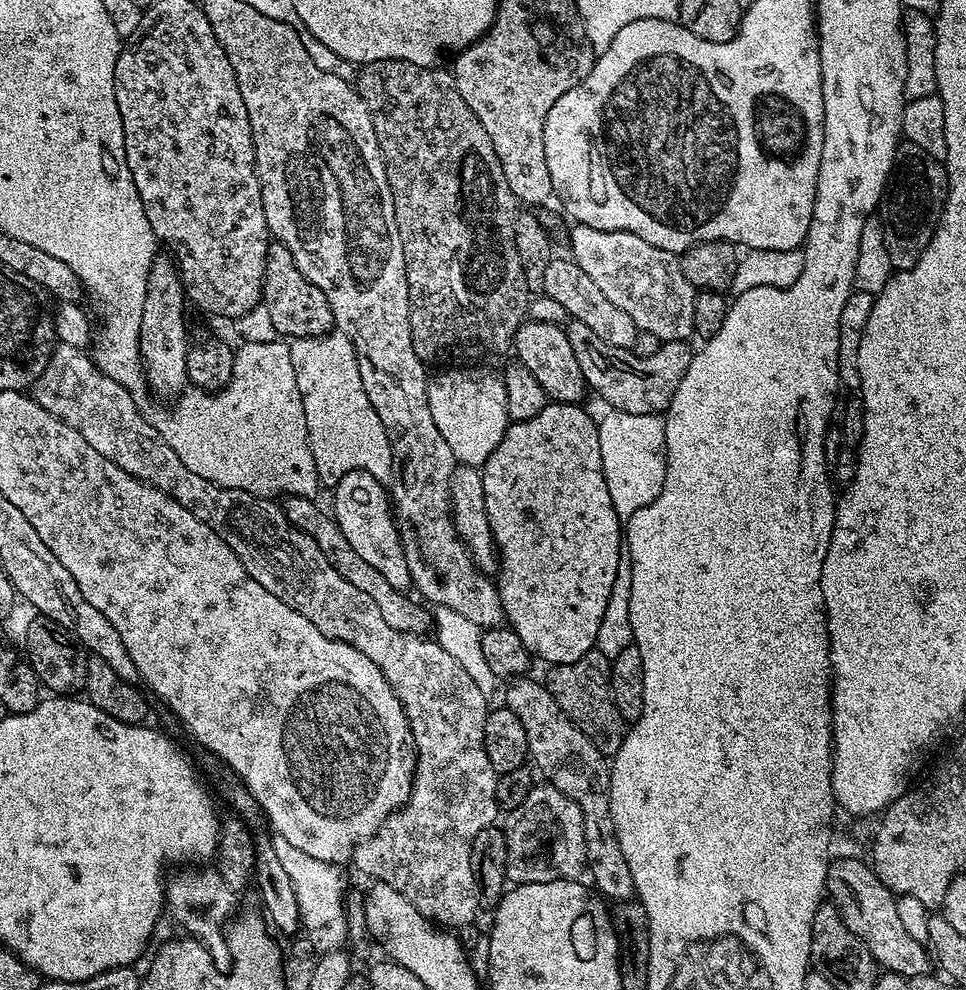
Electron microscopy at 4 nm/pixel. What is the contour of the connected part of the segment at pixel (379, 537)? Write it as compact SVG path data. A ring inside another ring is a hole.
M354 470L334 485L336 497L332 500L331 515L335 516L346 542L354 546L361 558L379 572L390 572L400 584L410 584L410 570L406 566L406 554L400 545L400 530L394 515L394 504L389 489L379 480L362 470Z

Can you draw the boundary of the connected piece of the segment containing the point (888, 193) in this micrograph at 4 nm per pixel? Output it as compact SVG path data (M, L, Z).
M901 142L896 147L894 171L888 176L884 186L884 198L878 209L879 219L884 226L886 250L892 259L893 269L912 268L914 262L926 250L930 238L936 233L940 215L944 213L944 203L948 197L948 174L945 165L930 158L926 150Z

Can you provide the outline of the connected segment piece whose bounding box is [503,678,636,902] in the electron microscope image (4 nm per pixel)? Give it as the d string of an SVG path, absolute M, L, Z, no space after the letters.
M516 678L507 685L503 703L522 722L526 730L528 754L535 771L541 772L547 783L553 784L566 798L570 798L582 810L584 833L586 834L587 875L592 875L591 883L601 897L612 902L631 900L636 895L634 878L630 878L630 866L618 846L618 834L614 830L614 818L610 814L610 794L608 793L609 761L596 749L591 740L576 723L554 702L543 683L529 678Z

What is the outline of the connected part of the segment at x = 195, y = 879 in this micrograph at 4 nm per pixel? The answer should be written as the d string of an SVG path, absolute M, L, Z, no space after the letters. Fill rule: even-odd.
M188 866L185 872L180 872L172 881L166 884L166 908L172 916L185 928L191 939L199 940L212 956L217 968L224 970L229 967L228 942L226 925L230 917L237 911L237 893L226 886L226 878L212 866Z

